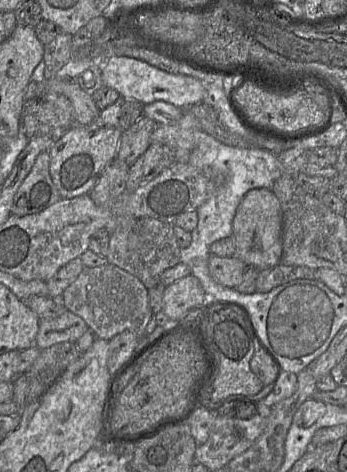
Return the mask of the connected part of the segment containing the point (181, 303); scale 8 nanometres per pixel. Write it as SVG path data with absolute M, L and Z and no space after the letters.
M189 274L166 286L162 300L162 311L171 321L180 321L190 310L196 309L207 299L198 278Z

